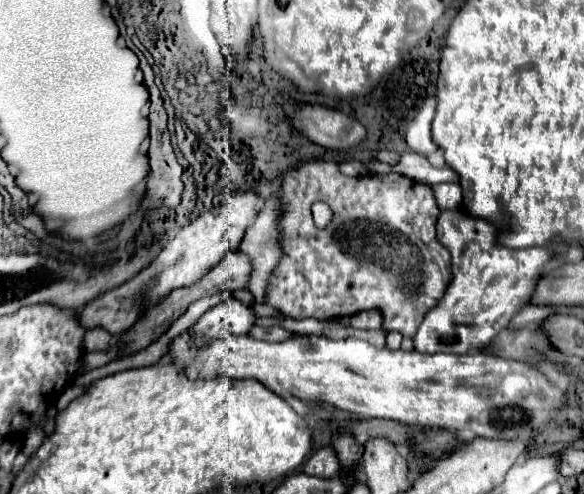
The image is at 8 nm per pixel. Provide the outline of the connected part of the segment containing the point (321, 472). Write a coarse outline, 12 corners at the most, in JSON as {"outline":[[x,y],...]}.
{"outline":[[331,446],[317,450],[303,466],[305,474],[331,478],[339,458]]}

